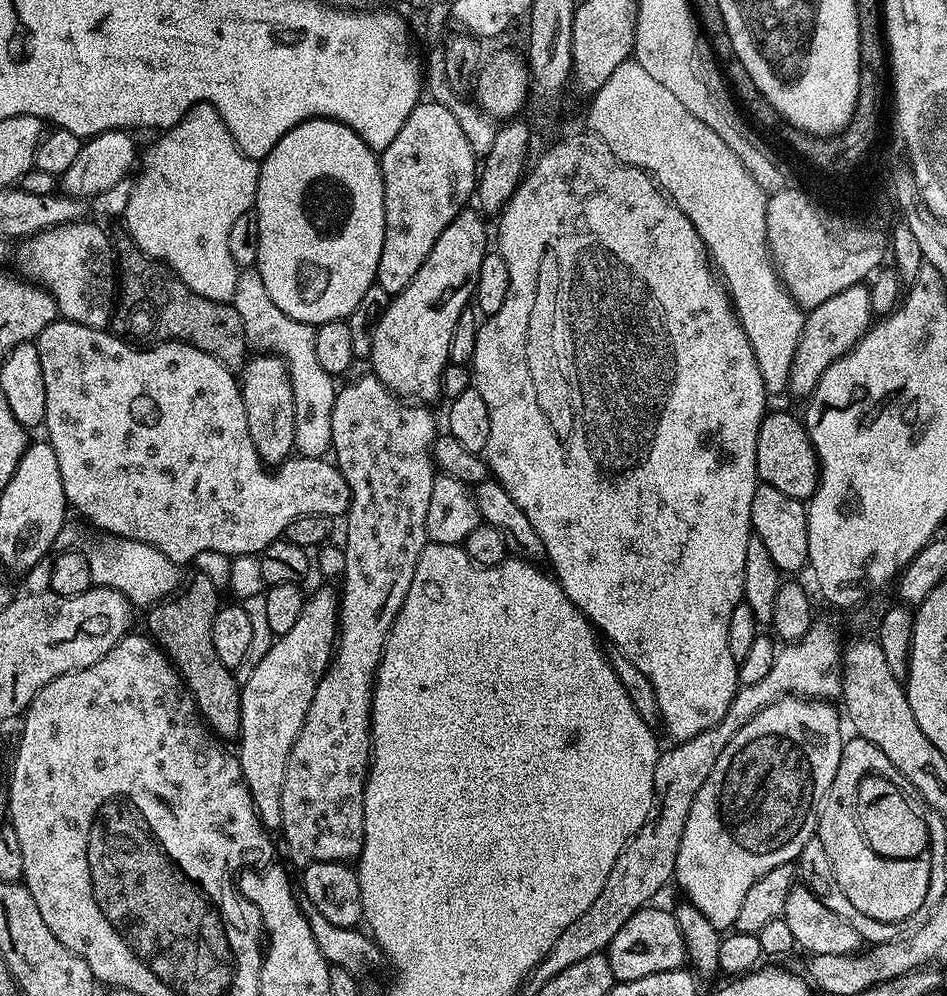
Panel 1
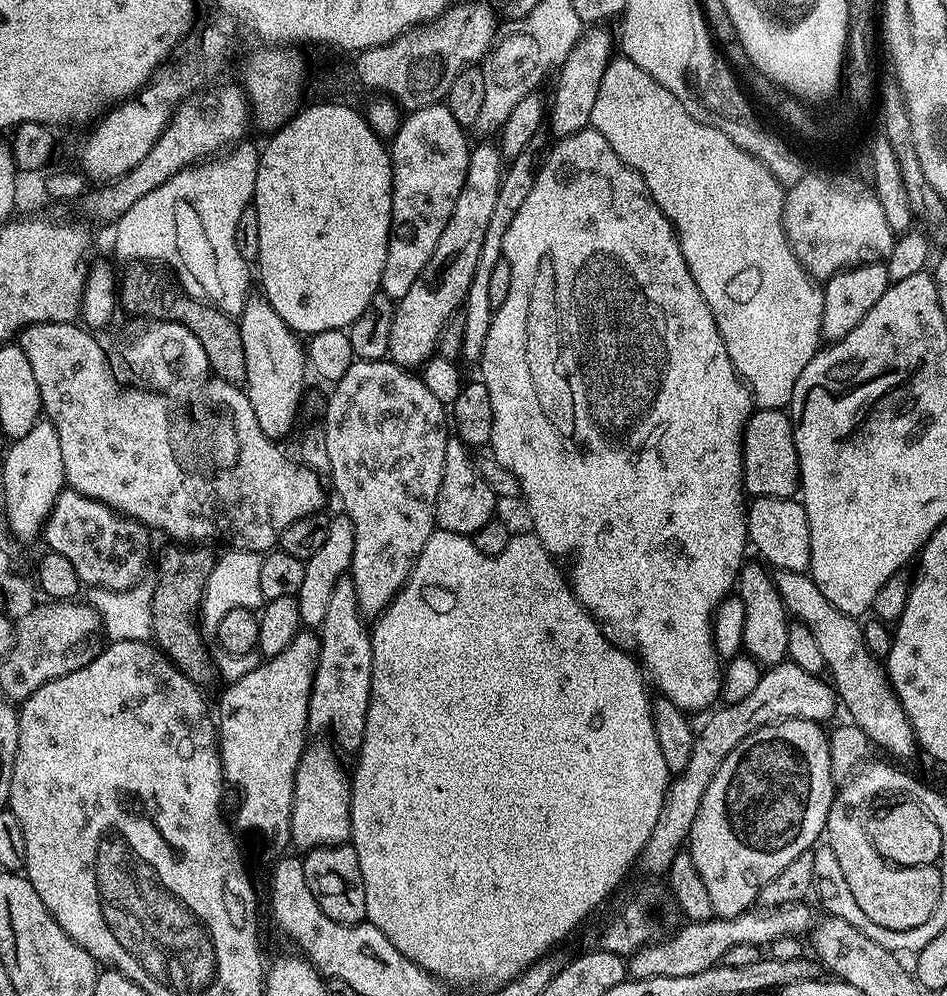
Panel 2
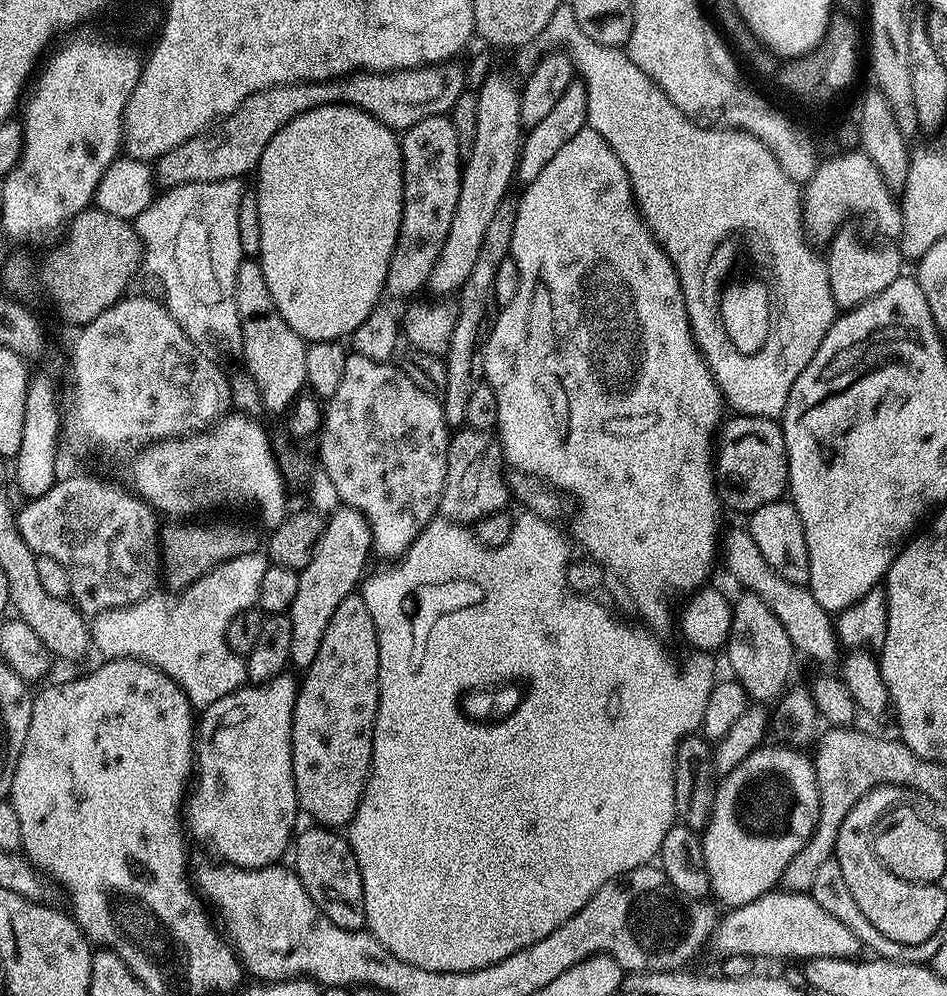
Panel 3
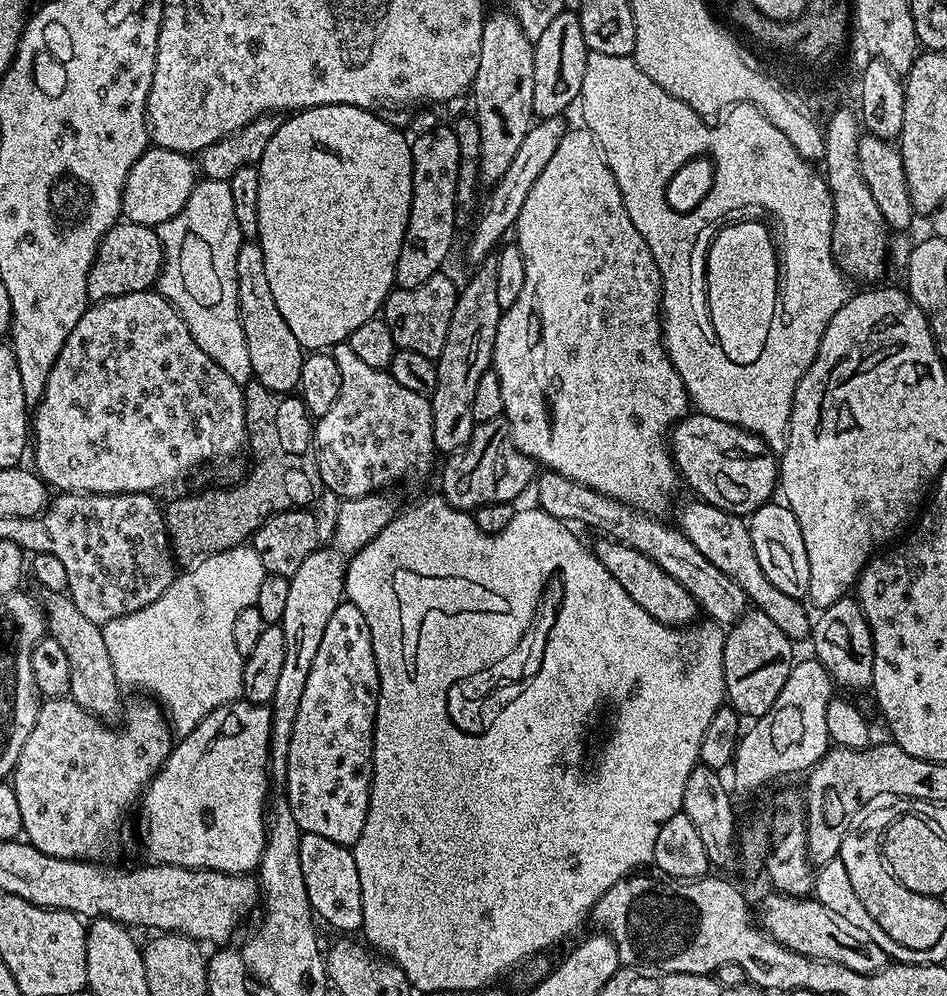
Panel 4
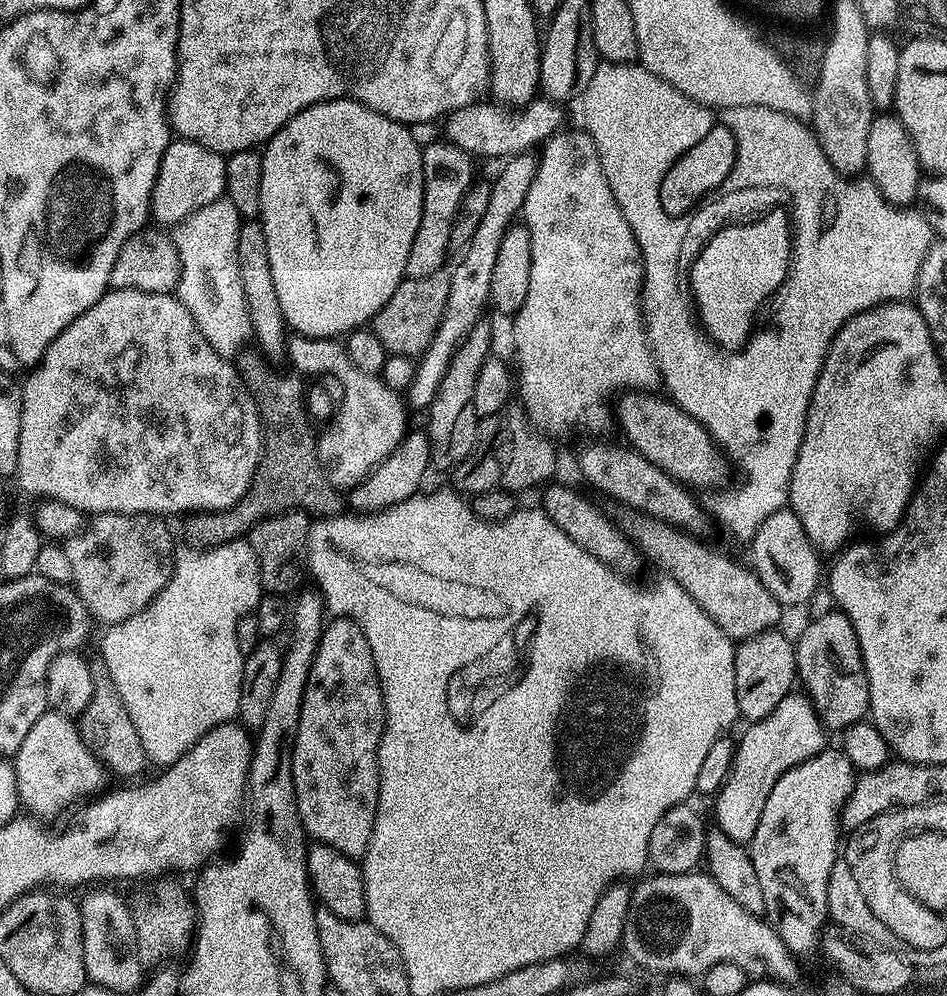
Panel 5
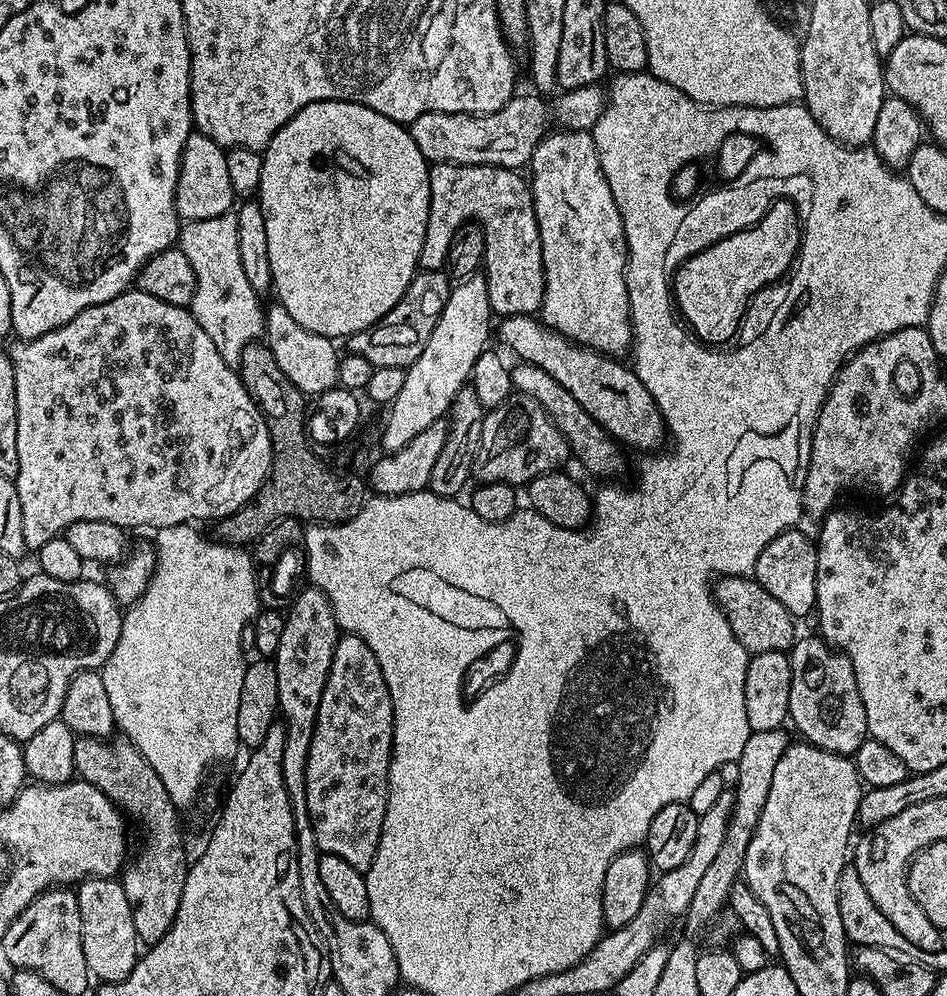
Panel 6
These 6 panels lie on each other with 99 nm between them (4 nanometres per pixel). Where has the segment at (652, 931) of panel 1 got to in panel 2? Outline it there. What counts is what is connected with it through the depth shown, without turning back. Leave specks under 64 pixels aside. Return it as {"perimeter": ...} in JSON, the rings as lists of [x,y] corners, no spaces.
{"perimeter":[[[807,903],[786,904],[783,908],[767,910],[749,910],[734,918],[713,918],[698,920],[683,925],[675,934],[663,942],[641,948],[627,961],[628,976],[637,980],[665,976],[666,978],[686,978],[690,974],[702,974],[702,970],[714,968],[721,963],[726,950],[734,946],[755,944],[765,946],[775,940],[784,940],[787,936],[800,936],[811,933],[814,927],[814,915]]]}

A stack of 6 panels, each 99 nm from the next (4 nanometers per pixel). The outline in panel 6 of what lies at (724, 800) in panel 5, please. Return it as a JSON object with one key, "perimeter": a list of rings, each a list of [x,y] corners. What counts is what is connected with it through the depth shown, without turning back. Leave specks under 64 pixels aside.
{"perimeter":[[[783,729],[758,731],[753,732],[750,738],[747,739],[746,747],[736,763],[738,776],[736,778],[736,788],[734,787],[732,792],[732,816],[727,824],[726,837],[725,841],[722,842],[722,848],[749,849],[750,839],[753,838],[762,809],[766,806],[767,795],[770,794],[774,768],[790,745],[790,740],[786,738],[785,734],[786,732]]]}

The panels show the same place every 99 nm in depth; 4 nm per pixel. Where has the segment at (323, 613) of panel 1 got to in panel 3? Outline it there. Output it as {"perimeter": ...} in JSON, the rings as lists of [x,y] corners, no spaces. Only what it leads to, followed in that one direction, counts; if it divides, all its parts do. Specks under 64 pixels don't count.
{"perimeter":[[[291,674],[275,676],[270,682],[265,684],[249,683],[243,688],[234,690],[226,694],[226,698],[218,698],[208,708],[203,709],[198,720],[196,729],[196,739],[194,741],[194,787],[186,800],[186,807],[182,816],[186,821],[186,832],[192,836],[204,848],[209,848],[212,852],[217,852],[221,861],[233,864],[235,868],[265,868],[271,864],[281,863],[285,858],[284,851],[289,851],[294,840],[294,833],[297,831],[296,816],[298,817],[298,805],[296,802],[296,787],[294,786],[294,770],[292,769],[292,715],[296,705],[296,690],[298,687],[297,677]]]}

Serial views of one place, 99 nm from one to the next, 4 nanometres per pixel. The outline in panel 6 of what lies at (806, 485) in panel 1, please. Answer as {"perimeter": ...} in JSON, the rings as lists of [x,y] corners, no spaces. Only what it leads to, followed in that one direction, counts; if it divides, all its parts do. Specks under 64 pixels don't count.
{"perimeter":[[[535,315],[506,316],[499,323],[498,336],[500,332],[501,342],[517,356],[515,359],[546,370],[546,374],[550,374],[563,388],[570,390],[570,394],[574,394],[582,410],[586,410],[594,422],[601,424],[613,440],[625,449],[637,448],[640,454],[652,454],[663,449],[660,447],[664,440],[666,444],[666,429],[662,414],[650,390],[642,386],[638,374],[627,363],[592,348],[585,348],[582,344],[573,344]]]}

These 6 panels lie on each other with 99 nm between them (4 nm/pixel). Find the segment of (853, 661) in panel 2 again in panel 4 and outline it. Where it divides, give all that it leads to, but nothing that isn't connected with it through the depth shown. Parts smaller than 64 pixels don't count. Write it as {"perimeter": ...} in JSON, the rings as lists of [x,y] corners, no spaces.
{"perimeter":[[[691,498],[684,504],[684,509],[680,512],[680,521],[678,527],[694,546],[698,546],[698,551],[718,566],[726,578],[734,578],[738,586],[748,595],[748,603],[755,611],[766,614],[774,626],[782,630],[789,640],[799,642],[809,639],[813,621],[808,620],[808,612],[803,608],[801,601],[790,594],[782,594],[766,574],[762,574],[762,565],[758,563],[758,554],[754,554],[754,546],[750,542],[750,530],[748,529],[748,520],[742,516],[735,516],[726,510],[718,510],[718,506],[707,504],[706,501],[699,498]]]}

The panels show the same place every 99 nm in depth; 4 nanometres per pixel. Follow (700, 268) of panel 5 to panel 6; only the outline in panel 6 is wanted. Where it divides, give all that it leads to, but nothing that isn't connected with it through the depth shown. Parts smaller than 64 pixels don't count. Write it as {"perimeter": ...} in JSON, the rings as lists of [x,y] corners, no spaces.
{"perimeter":[[[781,198],[769,204],[768,209],[764,211],[764,217],[751,228],[735,232],[714,242],[706,250],[694,254],[686,263],[675,269],[672,290],[676,307],[692,335],[709,346],[727,345],[739,332],[748,303],[763,288],[777,283],[793,267],[801,244],[800,210],[788,199]]]}

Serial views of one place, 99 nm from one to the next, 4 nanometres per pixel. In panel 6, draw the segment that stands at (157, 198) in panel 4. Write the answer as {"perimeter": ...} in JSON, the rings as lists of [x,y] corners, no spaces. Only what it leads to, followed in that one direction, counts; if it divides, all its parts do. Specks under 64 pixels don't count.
{"perimeter":[[[193,131],[188,136],[176,183],[176,212],[183,221],[204,221],[233,209],[236,195],[230,183],[225,154],[226,150],[220,144],[206,138],[201,132]]]}

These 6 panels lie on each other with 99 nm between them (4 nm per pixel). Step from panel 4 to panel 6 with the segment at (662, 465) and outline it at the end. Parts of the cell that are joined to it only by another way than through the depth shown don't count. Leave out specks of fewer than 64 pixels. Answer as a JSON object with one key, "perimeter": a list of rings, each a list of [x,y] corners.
{"perimeter":[[[553,130],[544,137],[540,147],[532,151],[530,161],[530,187],[532,189],[532,201],[534,202],[534,214],[538,222],[538,234],[542,242],[542,262],[544,263],[544,301],[540,306],[539,315],[543,323],[560,332],[573,344],[582,344],[585,348],[592,348],[596,352],[603,352],[606,356],[620,358],[632,347],[632,319],[630,318],[630,302],[626,290],[626,266],[628,265],[628,247],[626,246],[626,234],[622,226],[622,218],[618,214],[618,206],[614,202],[614,194],[610,194],[610,182],[606,182],[606,174],[602,174],[600,165],[600,151],[596,149],[596,143],[591,132],[569,132],[567,130]]]}

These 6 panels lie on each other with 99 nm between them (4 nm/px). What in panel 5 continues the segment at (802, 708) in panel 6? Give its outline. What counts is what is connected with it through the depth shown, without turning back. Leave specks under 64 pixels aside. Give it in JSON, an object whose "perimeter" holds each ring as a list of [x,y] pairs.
{"perimeter":[[[839,610],[824,612],[817,620],[812,620],[800,632],[800,637],[795,637],[796,646],[796,674],[799,683],[804,683],[803,691],[811,701],[812,708],[817,717],[829,733],[843,733],[845,729],[863,721],[869,715],[868,703],[870,690],[866,678],[866,666],[862,658],[862,650],[858,646],[858,638],[854,634],[854,626],[844,617]]]}

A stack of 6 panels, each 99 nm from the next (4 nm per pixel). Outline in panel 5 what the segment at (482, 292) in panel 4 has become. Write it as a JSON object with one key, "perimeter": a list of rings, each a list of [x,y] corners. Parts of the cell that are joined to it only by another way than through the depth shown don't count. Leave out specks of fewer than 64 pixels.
{"perimeter":[[[487,322],[475,324],[466,334],[466,338],[458,346],[454,358],[450,358],[450,366],[446,366],[446,374],[438,386],[438,394],[434,394],[434,402],[426,409],[428,416],[428,425],[426,431],[428,441],[430,442],[430,458],[432,459],[431,467],[436,468],[445,474],[451,473],[467,458],[470,453],[476,449],[476,430],[478,427],[478,417],[474,410],[474,382],[478,379],[478,370],[482,370],[482,362],[486,362],[492,348],[492,328]]]}

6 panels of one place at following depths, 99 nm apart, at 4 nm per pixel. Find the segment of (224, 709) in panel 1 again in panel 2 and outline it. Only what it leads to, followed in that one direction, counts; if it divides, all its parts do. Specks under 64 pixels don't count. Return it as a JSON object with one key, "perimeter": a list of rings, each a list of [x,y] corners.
{"perimeter":[[[168,546],[160,556],[160,565],[156,568],[156,580],[152,584],[152,601],[150,602],[150,614],[152,615],[152,640],[157,648],[171,660],[172,664],[190,682],[198,686],[205,686],[218,676],[218,668],[208,657],[208,648],[204,645],[205,633],[198,623],[198,617],[201,615],[201,604],[203,602],[204,587],[210,578],[211,572],[215,569],[217,553],[211,552],[208,546]]]}

